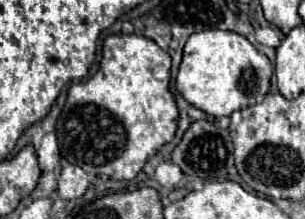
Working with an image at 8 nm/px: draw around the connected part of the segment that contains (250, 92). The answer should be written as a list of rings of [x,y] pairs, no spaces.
[[[202,30],[188,38],[184,58],[176,76],[182,96],[214,118],[230,116],[250,104],[258,104],[270,90],[274,66],[266,54],[258,52],[244,36],[226,30]]]

